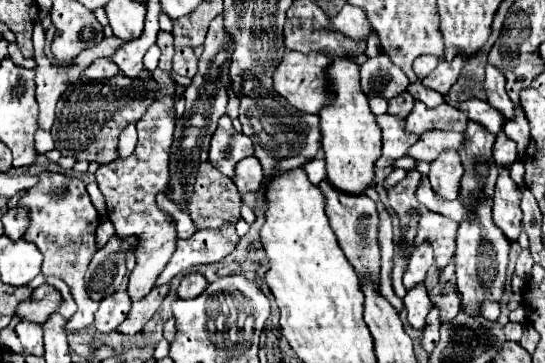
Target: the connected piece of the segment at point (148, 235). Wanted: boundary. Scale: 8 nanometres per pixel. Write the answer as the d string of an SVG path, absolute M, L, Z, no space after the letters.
M164 96L156 100L136 122L138 144L132 156L126 160L102 164L96 170L96 182L106 198L108 218L114 222L116 234L122 238L136 236L140 240L136 252L136 268L128 278L128 294L132 302L138 302L146 294L150 294L150 290L156 286L158 274L164 270L174 252L176 224L166 212L156 206L156 194L164 192L168 186L168 156L174 134L174 118L176 114L172 112L172 98Z

